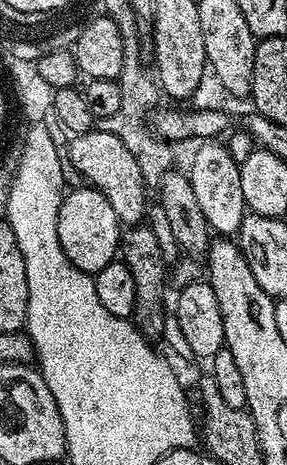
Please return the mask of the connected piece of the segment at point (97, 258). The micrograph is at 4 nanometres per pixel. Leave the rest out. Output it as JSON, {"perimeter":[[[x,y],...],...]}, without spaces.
{"perimeter":[[[81,186],[75,192],[67,191],[62,198],[60,218],[58,219],[58,233],[60,246],[64,254],[80,270],[91,274],[104,270],[119,255],[120,252],[120,225],[112,205],[104,194],[95,188]]]}

